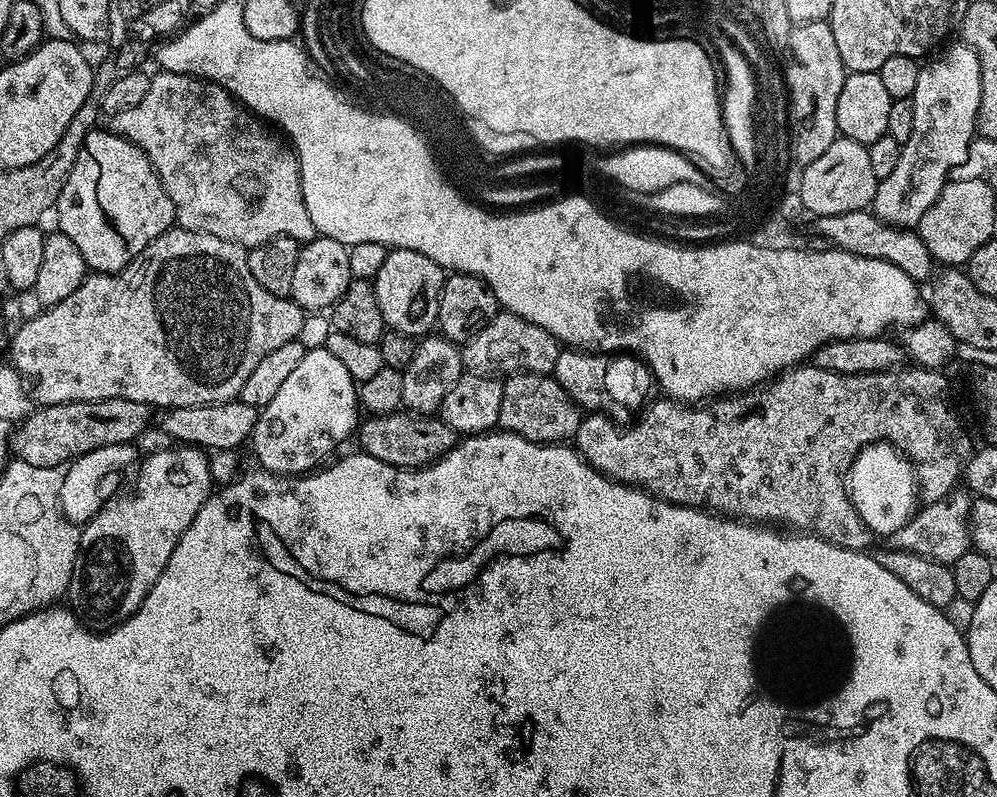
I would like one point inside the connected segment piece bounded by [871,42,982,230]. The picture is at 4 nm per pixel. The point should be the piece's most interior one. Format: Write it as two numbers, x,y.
946,102

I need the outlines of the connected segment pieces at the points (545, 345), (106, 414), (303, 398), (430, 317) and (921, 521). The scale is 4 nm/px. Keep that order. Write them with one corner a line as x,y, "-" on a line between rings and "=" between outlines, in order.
505,311
497,314
490,323
482,326
482,330
478,330
478,334
474,334
474,338
462,345
465,369
481,374
533,372
546,376
554,370
554,362
558,362
560,351
560,341
542,330
542,326
534,326
534,322
526,322
526,318
=
106,398
105,400
91,400
90,402
66,402
43,405
30,412
11,433
11,453
30,466
42,469
59,468
78,459
79,456
90,454
100,449
111,450
115,444
131,445
145,428
149,427
149,405
142,402
130,402
126,398
=
328,348
306,350
297,369
286,378
285,384
259,413
259,420
252,431
250,449
265,467
263,469
273,475
303,475
319,467
338,444
357,431
360,422
358,386
350,378
347,369
343,368
342,362
=
392,248
374,281
378,310
382,310
385,325
391,331
413,338
429,335
437,327
438,298
442,294
445,275
445,269
426,258
426,254
418,254
418,250
=
953,491
946,500
939,500
933,504
924,504
911,520
906,522
894,534
886,537
889,549
897,552
909,552
922,558
930,558
934,562
951,565
962,558
970,550
970,529
968,516
972,512
973,497
967,491

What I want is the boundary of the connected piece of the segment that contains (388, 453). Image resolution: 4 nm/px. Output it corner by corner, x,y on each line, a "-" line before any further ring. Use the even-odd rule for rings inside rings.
401,410
392,412
388,416
373,416
369,415
359,425
358,437
360,436
359,451
365,456
373,456
382,462
386,462
395,468
426,468
433,464
435,460
440,460
445,456
452,447
458,442
458,433
450,426
446,426
446,422
440,420
439,415
417,416
415,412

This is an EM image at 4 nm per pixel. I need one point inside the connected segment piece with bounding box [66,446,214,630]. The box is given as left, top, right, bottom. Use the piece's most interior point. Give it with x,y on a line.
126,545

